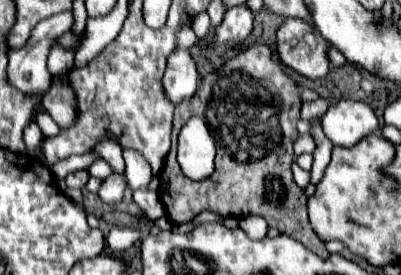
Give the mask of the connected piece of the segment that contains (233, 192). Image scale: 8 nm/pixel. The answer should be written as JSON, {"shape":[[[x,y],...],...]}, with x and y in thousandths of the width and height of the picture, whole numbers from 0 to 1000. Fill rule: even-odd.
{"shape":[[[628,160],[574,211],[544,262],[519,269],[504,291],[489,349],[459,364],[459,378],[434,400],[429,538],[399,625],[419,647],[419,691],[399,705],[404,742],[414,742],[419,793],[434,815],[454,815],[474,807],[509,764],[529,764],[554,785],[648,778],[668,822],[753,880],[788,931],[813,938],[818,909],[808,902],[808,880],[768,815],[768,713],[733,662],[733,647],[723,647],[723,596],[733,582],[728,531],[743,502],[738,444],[748,429],[748,385],[753,371],[743,349],[743,313],[703,262],[703,233],[658,160]],[[469,422],[514,429],[544,538],[539,625],[504,662],[469,655],[439,596],[439,495]]]}

